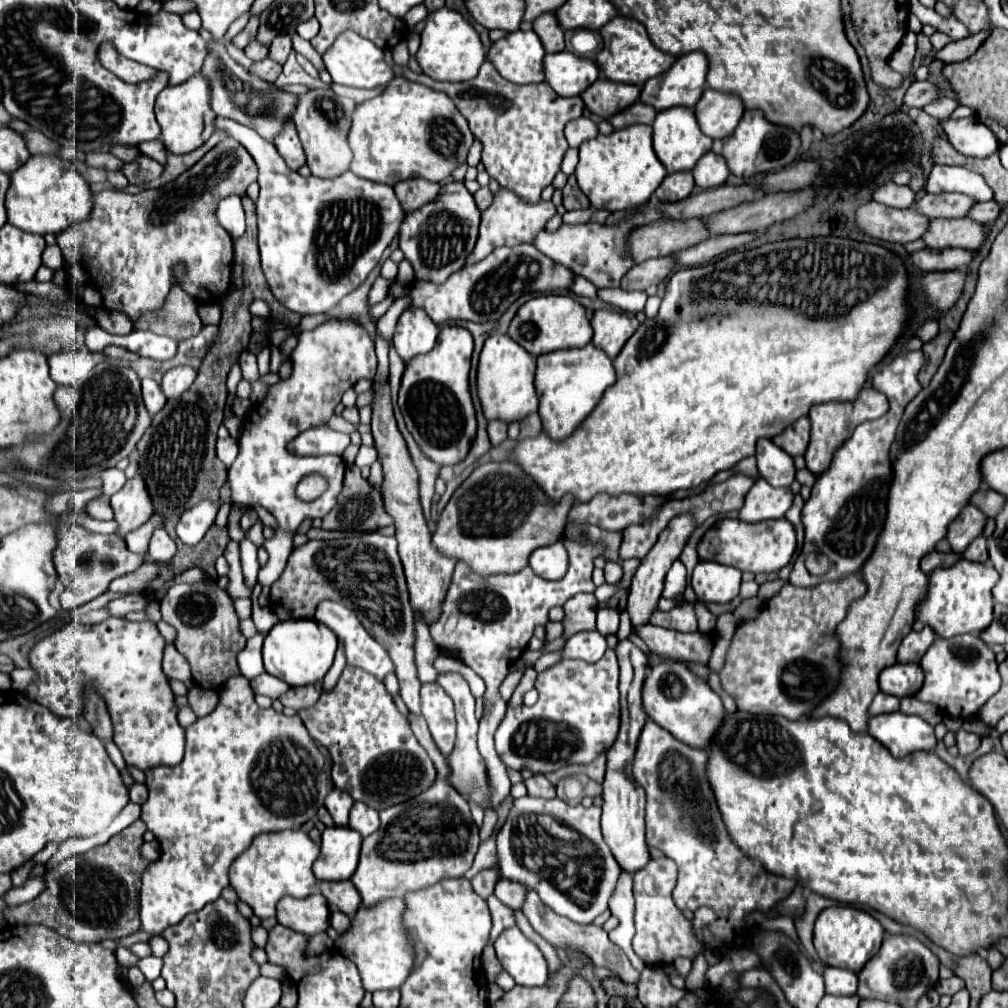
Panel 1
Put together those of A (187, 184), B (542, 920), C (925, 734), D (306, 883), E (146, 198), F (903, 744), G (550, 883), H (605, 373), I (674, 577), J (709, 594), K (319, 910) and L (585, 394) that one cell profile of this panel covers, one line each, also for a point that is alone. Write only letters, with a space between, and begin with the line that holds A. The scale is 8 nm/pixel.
A E
B
C F
D
G
H L
I
J
K

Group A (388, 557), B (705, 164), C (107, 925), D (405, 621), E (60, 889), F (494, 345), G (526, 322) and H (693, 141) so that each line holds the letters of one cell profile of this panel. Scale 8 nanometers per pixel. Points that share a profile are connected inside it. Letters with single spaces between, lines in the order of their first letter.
A D
B
C E
F
G
H

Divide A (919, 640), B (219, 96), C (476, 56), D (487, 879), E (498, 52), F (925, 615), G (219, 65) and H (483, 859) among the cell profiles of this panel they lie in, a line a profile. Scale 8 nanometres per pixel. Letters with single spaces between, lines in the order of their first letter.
A
B G
C
D
E
F
H

